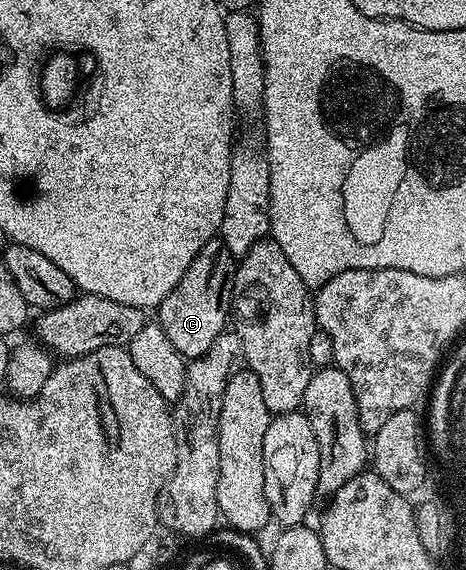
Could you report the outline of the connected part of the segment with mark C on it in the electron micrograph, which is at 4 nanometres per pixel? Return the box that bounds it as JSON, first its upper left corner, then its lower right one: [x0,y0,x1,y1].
[156,236,235,358]

